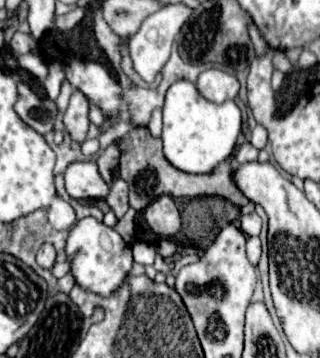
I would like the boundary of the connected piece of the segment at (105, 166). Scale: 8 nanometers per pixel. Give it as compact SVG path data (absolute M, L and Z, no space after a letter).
M112 143L112 145L98 157L96 165L98 165L98 171L100 171L100 175L102 175L102 179L104 179L106 183L112 181L112 169L118 166L119 157L120 149L116 143Z

